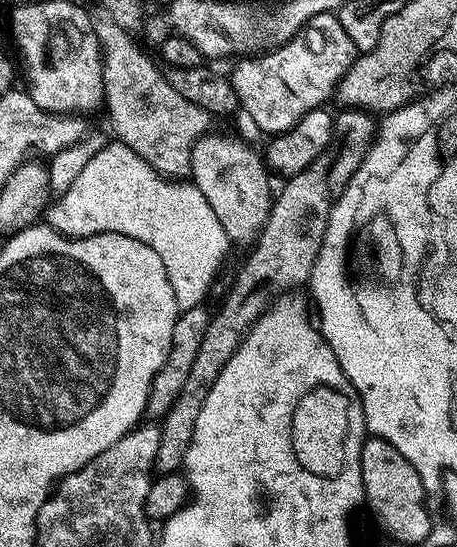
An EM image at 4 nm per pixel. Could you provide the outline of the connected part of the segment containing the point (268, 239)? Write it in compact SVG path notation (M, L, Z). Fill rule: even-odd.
M346 107L334 115L334 138L330 140L326 151L308 167L285 180L282 192L273 196L270 204L270 216L261 234L253 244L250 256L242 263L222 308L213 312L208 333L200 341L200 350L196 352L196 361L192 361L192 370L188 381L177 388L173 404L165 416L162 430L162 445L158 451L157 470L162 473L174 473L185 464L186 454L192 443L192 433L196 429L196 417L204 397L212 389L216 377L228 365L236 349L246 340L246 335L256 325L256 321L275 306L289 291L297 287L305 288L310 274L316 265L316 257L323 247L324 233L330 220L330 210L340 201L348 181L360 169L367 153L374 146L379 124L371 112L357 107Z

